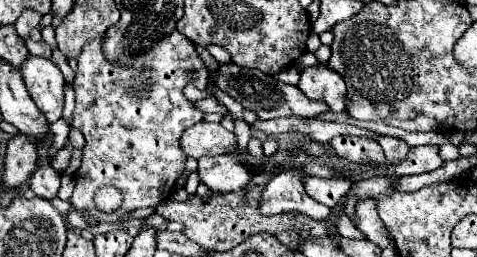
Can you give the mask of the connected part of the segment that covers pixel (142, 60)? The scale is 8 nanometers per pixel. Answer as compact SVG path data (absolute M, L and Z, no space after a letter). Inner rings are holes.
M177 29L153 43L149 51L137 55L133 63L109 63L101 53L101 39L103 37L97 37L85 43L73 79L77 93L73 127L83 133L87 145L83 149L83 163L75 173L71 203L73 209L87 211L97 223L115 223L135 209L157 207L169 197L185 165L185 153L181 153L179 145L181 135L205 117L205 113L195 109L195 103L183 95L183 87L193 83L199 89L207 89L209 73L193 41ZM189 71L195 71L195 79L189 79ZM105 185L113 185L123 193L121 209L109 215L99 213L93 203L93 193Z

